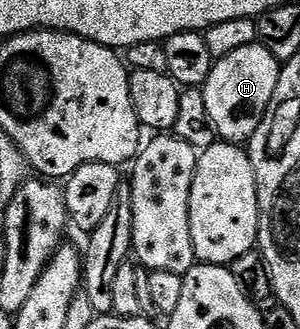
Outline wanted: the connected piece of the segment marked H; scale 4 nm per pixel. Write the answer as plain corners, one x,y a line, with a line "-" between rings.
260,42
251,46
243,46
240,50
227,54
227,58
216,61
204,87
207,89
209,97
207,114
211,114
211,122
222,141
238,146
248,145
255,130
259,130
259,126
271,106
271,98
275,98
275,86
279,86
282,67
282,61
276,60
271,54
271,50
267,50

